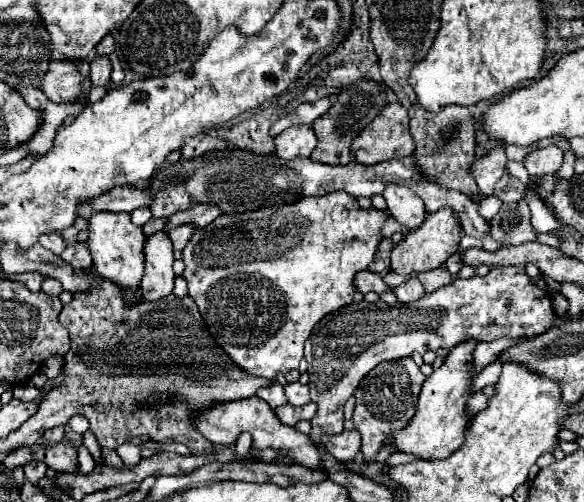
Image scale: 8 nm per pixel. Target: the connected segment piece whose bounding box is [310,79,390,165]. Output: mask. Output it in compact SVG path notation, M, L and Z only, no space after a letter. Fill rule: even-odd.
M362 79L360 83L354 83L352 87L338 93L332 107L320 119L316 119L312 123L312 129L318 137L318 145L312 151L310 159L326 163L326 165L342 165L340 157L342 157L342 153L350 151L352 139L374 119L376 111L380 111L380 107L384 107L388 101L390 101L390 97L388 97L386 89L378 83L374 83L372 79Z

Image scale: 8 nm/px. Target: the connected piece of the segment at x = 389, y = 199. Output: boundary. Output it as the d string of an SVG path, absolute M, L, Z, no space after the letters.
M388 185L384 189L384 199L388 205L390 215L410 231L422 225L426 211L424 211L424 201L410 189L398 187L398 185Z

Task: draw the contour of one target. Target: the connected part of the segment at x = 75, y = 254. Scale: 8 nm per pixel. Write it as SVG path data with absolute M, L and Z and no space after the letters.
M76 243L76 245L66 247L60 257L78 271L88 271L92 267L92 257L86 243Z

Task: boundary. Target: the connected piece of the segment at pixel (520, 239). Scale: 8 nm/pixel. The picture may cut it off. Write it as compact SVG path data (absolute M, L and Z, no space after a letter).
M524 199L502 205L496 217L492 219L492 231L498 231L500 243L510 243L510 245L536 241L538 235L530 223L530 209Z

